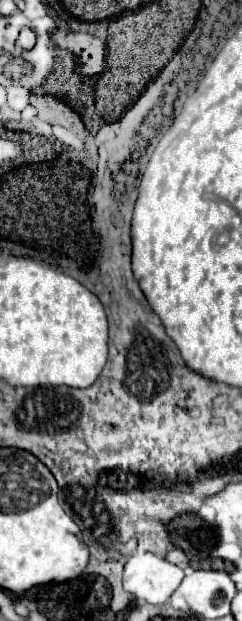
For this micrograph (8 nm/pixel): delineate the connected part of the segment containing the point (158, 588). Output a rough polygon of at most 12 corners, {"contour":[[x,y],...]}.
{"contour":[[154,554],[124,566],[124,590],[164,604],[182,568]]}

